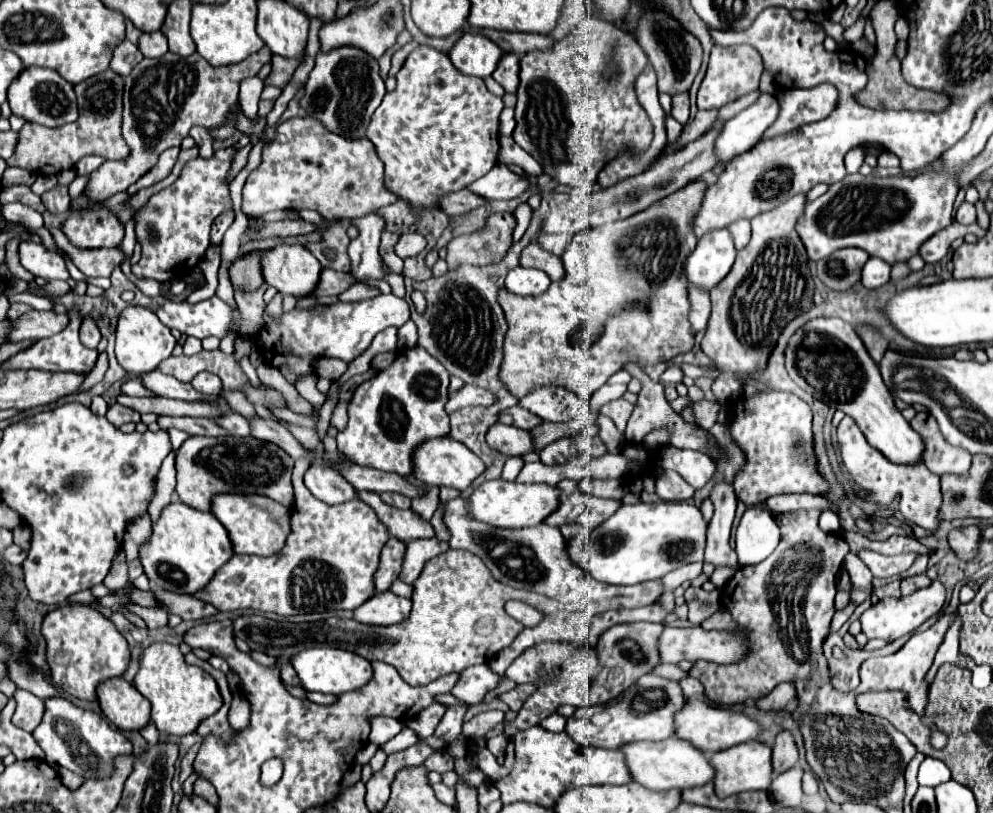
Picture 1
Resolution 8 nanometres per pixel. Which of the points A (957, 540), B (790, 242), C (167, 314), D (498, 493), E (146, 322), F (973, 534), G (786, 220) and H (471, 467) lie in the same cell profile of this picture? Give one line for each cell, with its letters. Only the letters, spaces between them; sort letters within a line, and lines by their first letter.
A F
B G
C
D
E
H

